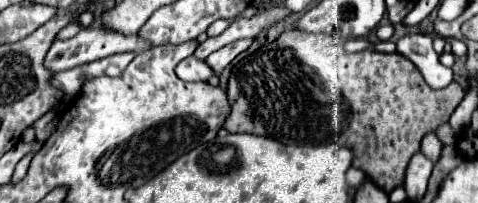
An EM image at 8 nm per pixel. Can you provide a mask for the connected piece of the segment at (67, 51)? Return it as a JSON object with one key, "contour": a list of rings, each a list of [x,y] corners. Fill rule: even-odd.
{"contour":[[[92,27],[92,29],[82,29],[76,37],[68,41],[54,41],[46,53],[44,67],[50,73],[58,73],[114,53],[124,53],[124,51],[142,53],[148,47],[150,43],[140,39],[138,35],[124,37],[120,33],[106,31],[102,27]]]}

